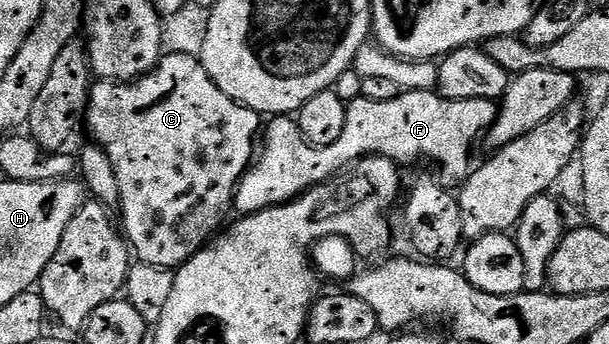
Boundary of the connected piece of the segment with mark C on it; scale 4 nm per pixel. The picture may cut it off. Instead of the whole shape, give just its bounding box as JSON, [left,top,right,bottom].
[83,53,263,270]

